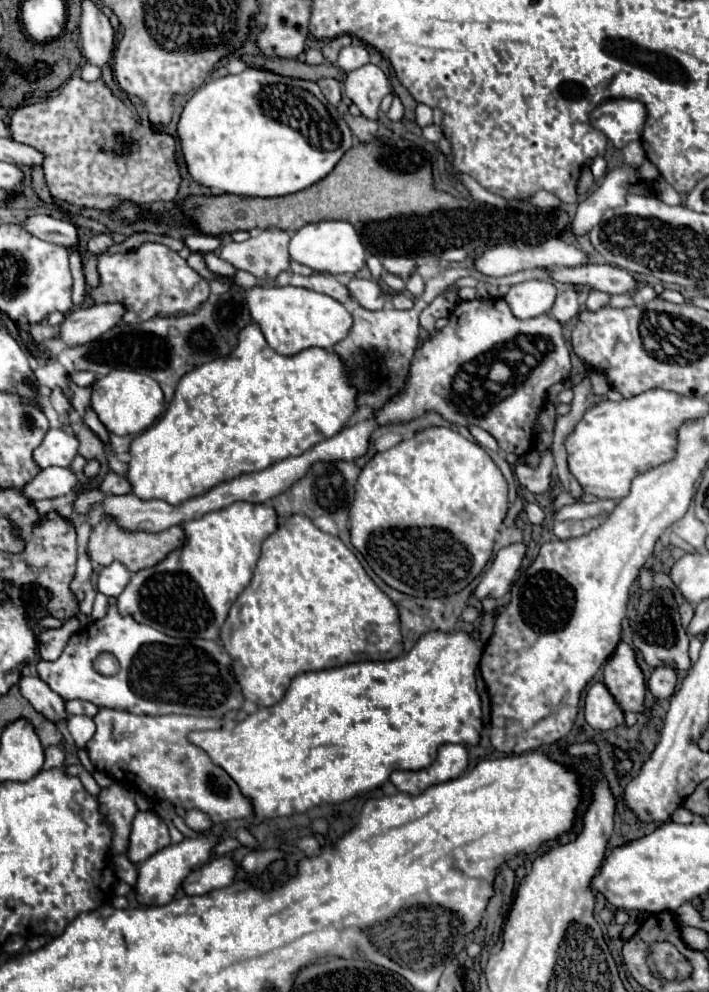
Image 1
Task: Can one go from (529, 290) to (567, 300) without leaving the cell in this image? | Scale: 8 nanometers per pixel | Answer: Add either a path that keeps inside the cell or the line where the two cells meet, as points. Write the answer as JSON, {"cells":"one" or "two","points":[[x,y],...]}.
{"cells":"two","points":[[550,312],[552,310],[552,307],[554,306],[557,297],[557,292]]}

